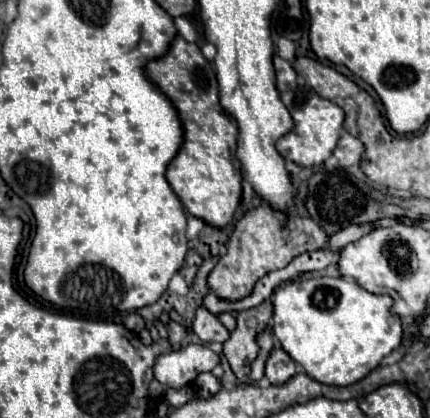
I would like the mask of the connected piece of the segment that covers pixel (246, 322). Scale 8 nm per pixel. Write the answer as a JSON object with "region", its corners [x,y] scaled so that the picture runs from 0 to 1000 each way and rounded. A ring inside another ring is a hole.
{"region":[[[614,718],[605,732],[563,742],[553,751],[553,780],[535,799],[535,813],[521,818],[521,852],[535,866],[540,890],[567,919],[581,919],[581,876],[600,852],[600,823],[591,823],[591,804],[619,785],[633,761],[633,718]]]}

